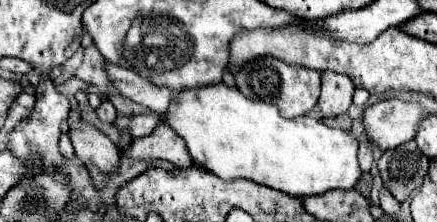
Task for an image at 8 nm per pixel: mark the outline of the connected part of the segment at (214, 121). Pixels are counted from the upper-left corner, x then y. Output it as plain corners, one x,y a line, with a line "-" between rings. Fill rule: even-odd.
225,83
183,89
179,93
179,101
175,101
173,109
167,111
165,117
167,125
175,129
175,133
181,133
181,137
185,139
191,159
225,181
243,177
261,183
265,187
283,191
291,197
305,197
305,195
321,195
331,189
345,189
345,191
355,189
355,185
363,177
357,159
359,143
349,131
327,127
323,121
307,115
297,119
285,119
273,105
251,101
239,89
231,89

